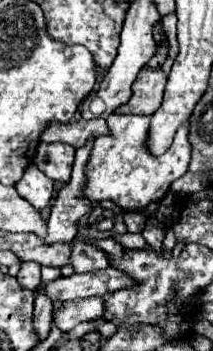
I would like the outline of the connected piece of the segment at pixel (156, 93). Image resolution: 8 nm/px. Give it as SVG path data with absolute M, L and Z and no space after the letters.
M143 67L139 71L137 81L133 83L131 99L125 105L121 105L117 111L119 113L133 113L133 115L155 113L163 101L165 85L167 85L167 75L163 73L161 67L157 67L157 69Z

